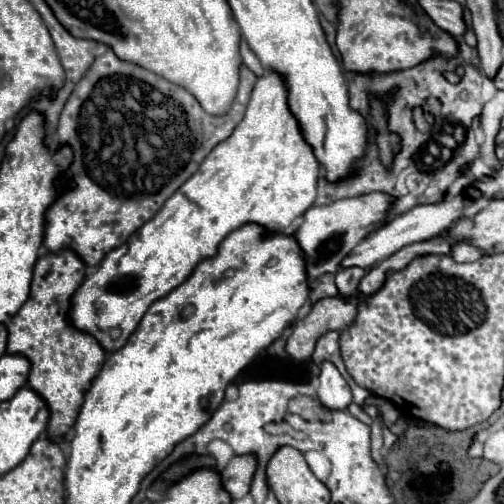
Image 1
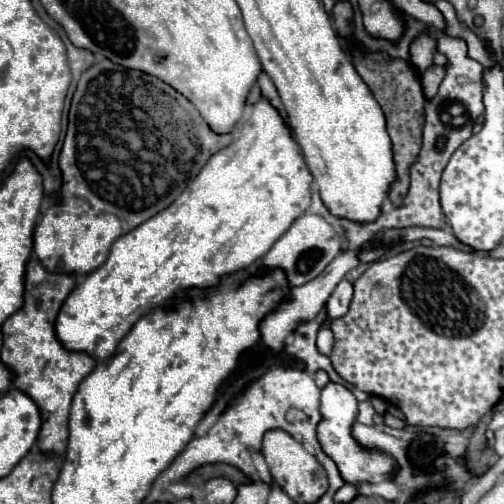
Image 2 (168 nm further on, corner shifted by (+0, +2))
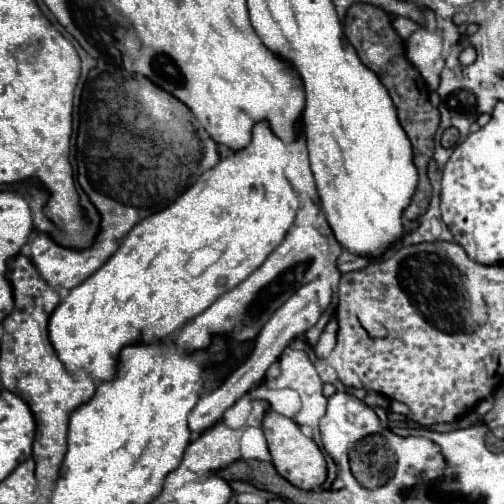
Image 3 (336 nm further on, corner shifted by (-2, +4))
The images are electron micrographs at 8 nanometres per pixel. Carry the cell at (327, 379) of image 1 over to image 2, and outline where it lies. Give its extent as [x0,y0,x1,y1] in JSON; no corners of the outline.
[318,383,394,483]

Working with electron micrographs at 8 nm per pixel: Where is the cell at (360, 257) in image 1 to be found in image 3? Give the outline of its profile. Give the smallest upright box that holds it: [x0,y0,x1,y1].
[188,279,332,433]

